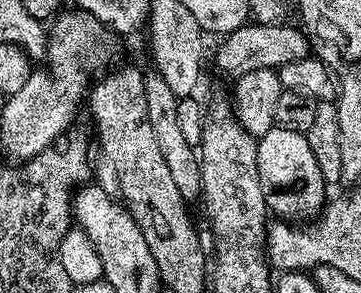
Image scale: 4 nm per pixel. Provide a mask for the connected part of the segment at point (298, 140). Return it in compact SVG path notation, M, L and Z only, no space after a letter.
M276 125L257 140L256 158L258 183L262 183L262 195L269 214L289 223L308 223L320 216L326 204L326 182L318 171L314 151L310 151L305 134Z

